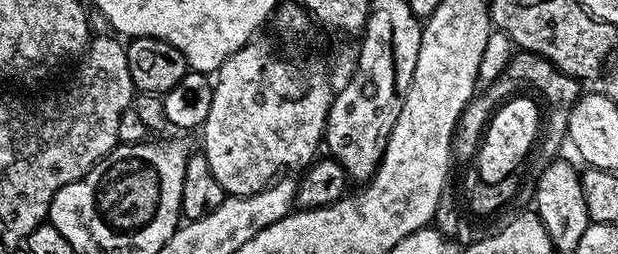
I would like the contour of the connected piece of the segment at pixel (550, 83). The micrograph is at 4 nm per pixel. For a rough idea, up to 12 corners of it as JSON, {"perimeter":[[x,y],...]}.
{"perimeter":[[516,52],[505,72],[513,97],[535,87],[549,107],[527,163],[538,177],[567,141],[577,79],[534,53]]}

